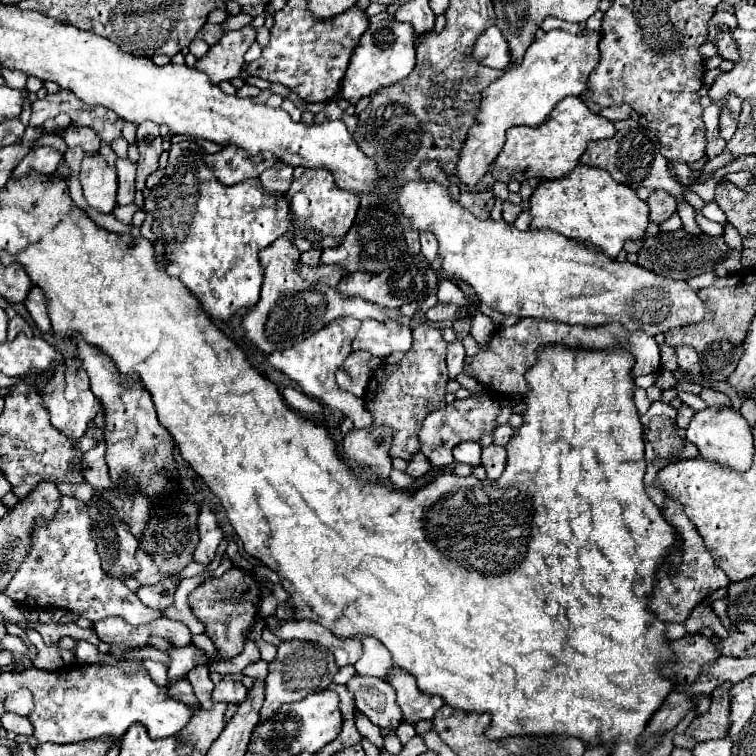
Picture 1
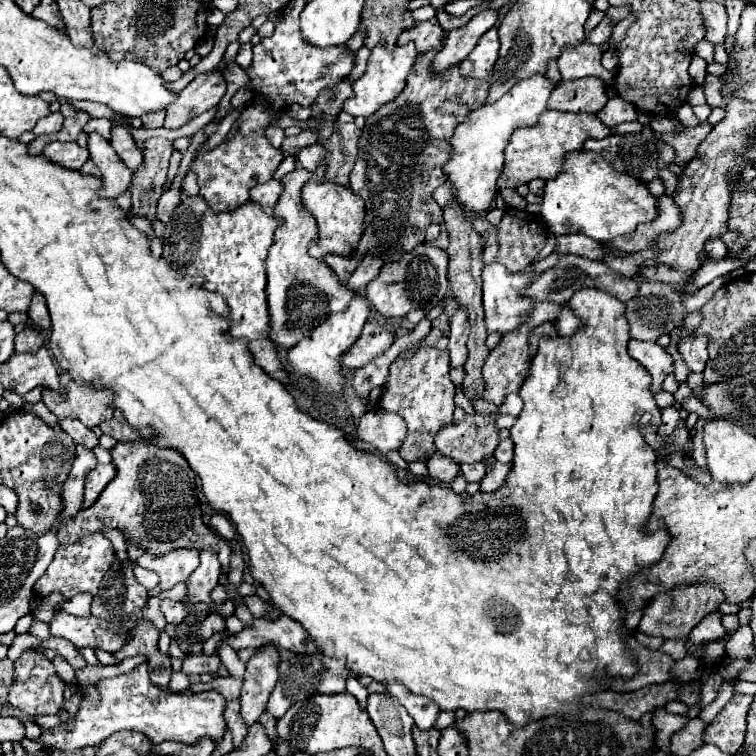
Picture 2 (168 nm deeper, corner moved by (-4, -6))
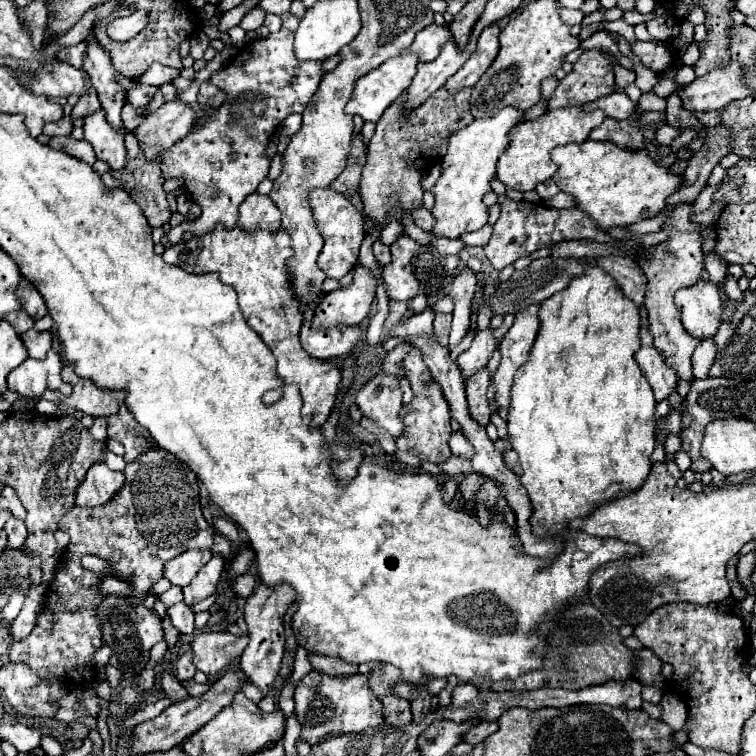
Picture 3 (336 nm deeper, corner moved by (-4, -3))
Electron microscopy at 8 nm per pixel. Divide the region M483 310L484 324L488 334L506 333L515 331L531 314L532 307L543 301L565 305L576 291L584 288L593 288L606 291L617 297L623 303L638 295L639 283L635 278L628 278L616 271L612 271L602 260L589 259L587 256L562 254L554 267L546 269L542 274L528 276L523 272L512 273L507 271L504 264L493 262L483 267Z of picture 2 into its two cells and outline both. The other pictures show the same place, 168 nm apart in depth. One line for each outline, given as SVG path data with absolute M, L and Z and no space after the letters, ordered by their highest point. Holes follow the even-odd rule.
M562 254L558 263L539 274L539 278L535 278L531 286L523 290L522 295L530 297L535 304L550 301L565 305L576 294L576 291L584 288L606 291L613 297L617 297L619 301L626 303L638 295L639 283L636 282L635 278L630 279L612 271L602 260L593 260L587 256L575 254Z
M497 262L483 267L484 324L488 334L500 333L503 336L506 333L511 333L529 317L532 307L535 307L535 302L530 297L523 296L522 292L531 286L535 278L539 278L539 274L528 276L523 272L512 273L507 271L504 264Z

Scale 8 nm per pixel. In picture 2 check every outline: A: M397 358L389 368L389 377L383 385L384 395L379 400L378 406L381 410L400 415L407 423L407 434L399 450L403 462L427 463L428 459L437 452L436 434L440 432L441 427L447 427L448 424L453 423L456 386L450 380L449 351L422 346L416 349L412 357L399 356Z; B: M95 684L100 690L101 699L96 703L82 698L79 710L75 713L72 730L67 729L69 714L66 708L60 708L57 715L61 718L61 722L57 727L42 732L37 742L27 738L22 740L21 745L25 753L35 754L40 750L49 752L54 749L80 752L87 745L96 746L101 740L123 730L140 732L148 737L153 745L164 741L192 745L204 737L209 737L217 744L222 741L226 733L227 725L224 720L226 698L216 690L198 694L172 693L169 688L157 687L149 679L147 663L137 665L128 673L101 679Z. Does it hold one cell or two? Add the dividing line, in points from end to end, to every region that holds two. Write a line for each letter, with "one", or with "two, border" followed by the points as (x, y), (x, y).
A: one
B: one

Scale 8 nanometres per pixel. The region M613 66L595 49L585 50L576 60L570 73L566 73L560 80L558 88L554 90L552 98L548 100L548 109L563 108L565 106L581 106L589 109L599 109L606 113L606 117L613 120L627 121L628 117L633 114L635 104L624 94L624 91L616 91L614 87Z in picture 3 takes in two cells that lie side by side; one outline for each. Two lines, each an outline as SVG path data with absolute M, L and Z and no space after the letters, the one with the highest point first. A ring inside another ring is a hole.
M595 49L585 50L576 60L570 73L560 80L552 98L548 100L548 109L565 106L585 107L599 98L615 92L613 66Z
M616 91L613 94L599 98L592 103L585 105L585 110L599 109L606 113L606 117L613 120L627 121L628 117L633 114L635 104L631 102L630 98L624 94L624 91Z

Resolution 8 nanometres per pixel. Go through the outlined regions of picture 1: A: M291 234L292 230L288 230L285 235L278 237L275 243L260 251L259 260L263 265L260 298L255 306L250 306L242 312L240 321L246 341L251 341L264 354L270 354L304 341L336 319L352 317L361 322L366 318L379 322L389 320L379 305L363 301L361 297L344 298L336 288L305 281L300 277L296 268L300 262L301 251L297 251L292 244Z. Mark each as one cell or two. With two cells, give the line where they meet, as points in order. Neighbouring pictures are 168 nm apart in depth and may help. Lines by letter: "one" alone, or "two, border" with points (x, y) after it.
A: one

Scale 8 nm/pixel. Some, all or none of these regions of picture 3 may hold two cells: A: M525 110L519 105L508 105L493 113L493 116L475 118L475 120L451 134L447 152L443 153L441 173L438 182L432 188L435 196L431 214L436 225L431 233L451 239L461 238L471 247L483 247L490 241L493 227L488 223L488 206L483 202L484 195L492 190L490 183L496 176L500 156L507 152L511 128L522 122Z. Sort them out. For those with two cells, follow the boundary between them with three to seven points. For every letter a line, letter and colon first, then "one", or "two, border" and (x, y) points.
A: two, border (486, 224), (478, 229), (465, 231), (458, 237)

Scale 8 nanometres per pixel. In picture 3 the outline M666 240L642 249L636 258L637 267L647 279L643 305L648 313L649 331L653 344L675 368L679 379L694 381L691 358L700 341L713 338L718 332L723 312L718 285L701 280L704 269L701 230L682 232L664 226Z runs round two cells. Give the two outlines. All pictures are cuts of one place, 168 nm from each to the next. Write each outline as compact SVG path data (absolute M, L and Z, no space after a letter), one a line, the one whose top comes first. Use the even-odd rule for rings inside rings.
M665 225L663 231L668 236L666 240L651 248L642 249L636 258L637 267L644 271L645 279L647 279L643 305L648 310L649 331L654 340L652 345L660 350L668 364L675 368L679 379L694 381L690 359L700 341L685 332L681 321L681 309L676 305L675 295L680 288L699 283L702 271L705 271L703 239L700 235L701 230L679 232L674 227Z
M700 279L693 286L680 288L675 301L681 309L682 325L689 336L703 341L716 335L723 312L718 285Z

